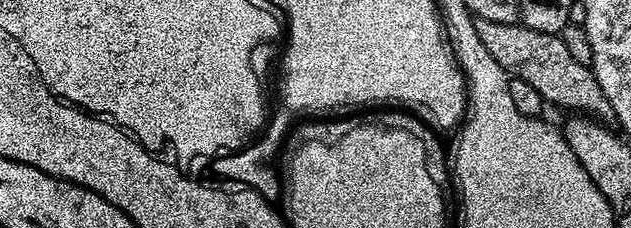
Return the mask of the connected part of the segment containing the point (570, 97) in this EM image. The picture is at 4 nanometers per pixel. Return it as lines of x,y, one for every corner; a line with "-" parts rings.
521,22
511,24
511,30
515,32
515,36
509,36
509,64
503,67
508,77
529,82
529,86
533,86
548,105
572,108
572,113
586,114
596,122
615,120
613,106
609,106
609,98
605,98
605,90
601,90
595,73
569,54
569,49
560,35
541,34
541,30
529,30
529,26

